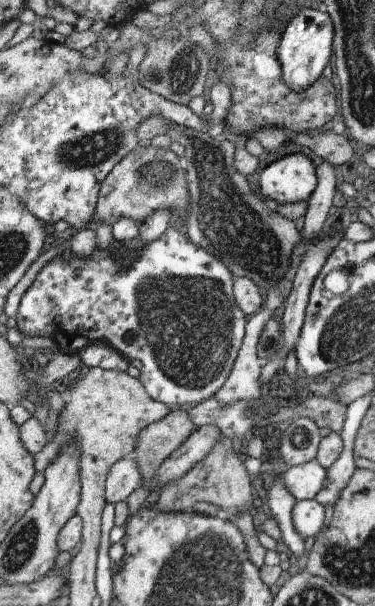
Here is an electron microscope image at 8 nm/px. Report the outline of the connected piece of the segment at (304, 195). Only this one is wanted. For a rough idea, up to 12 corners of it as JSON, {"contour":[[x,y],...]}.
{"contour":[[302,152],[268,164],[261,192],[276,203],[306,203],[317,172]]}

